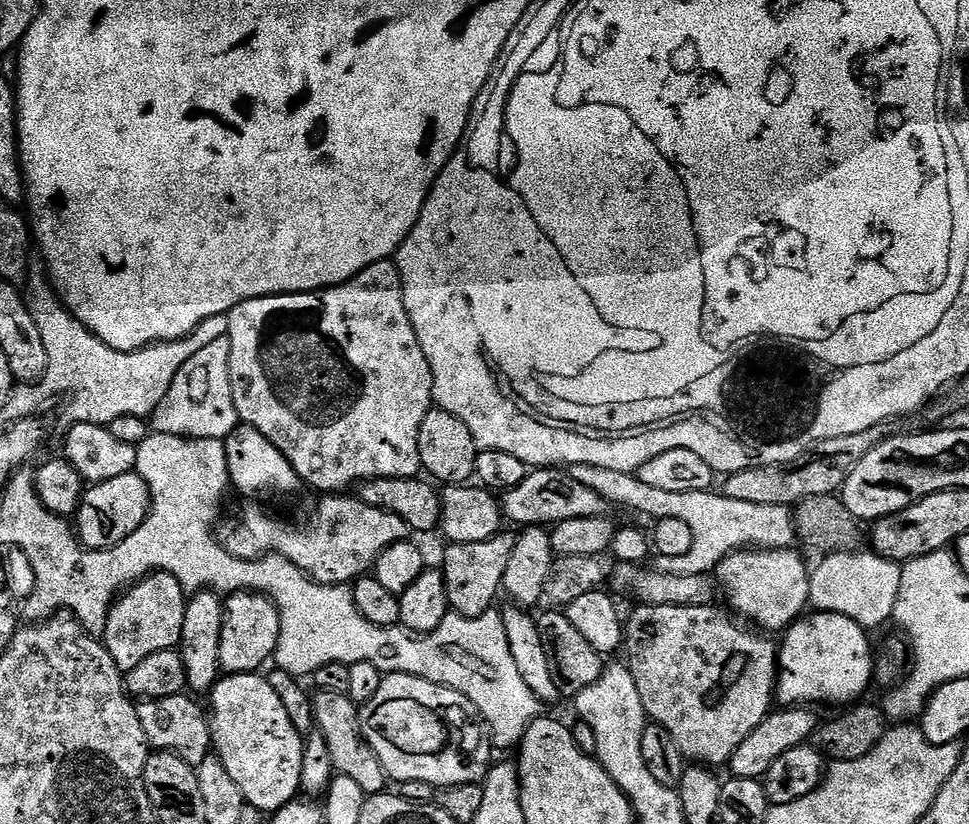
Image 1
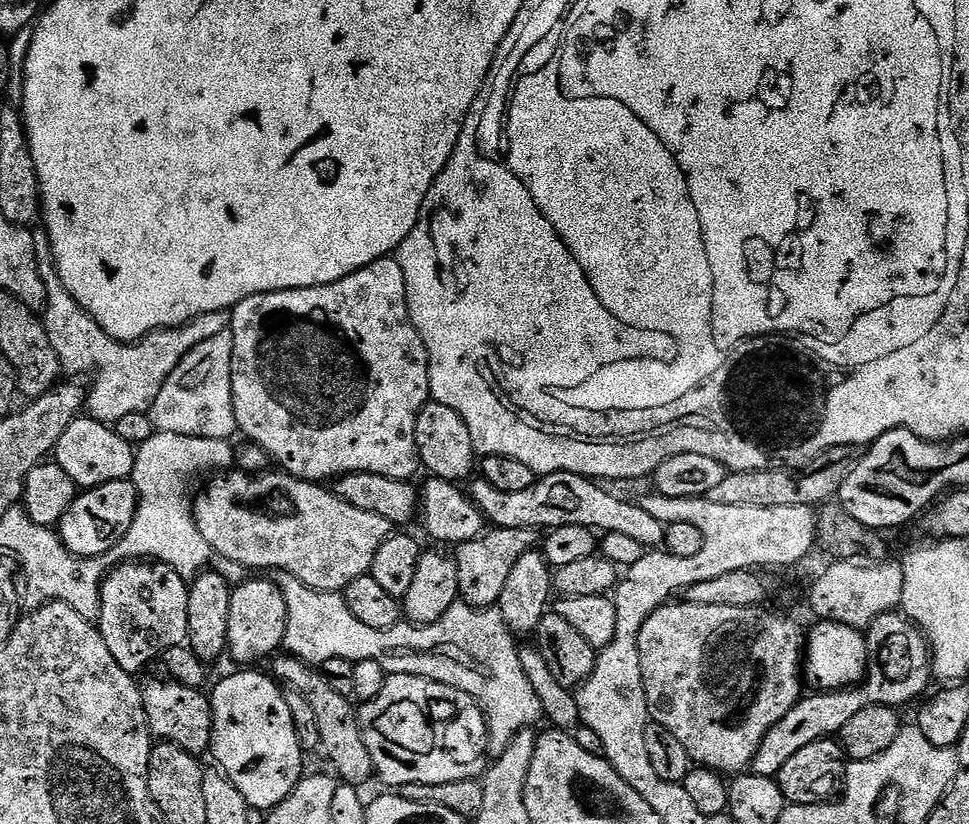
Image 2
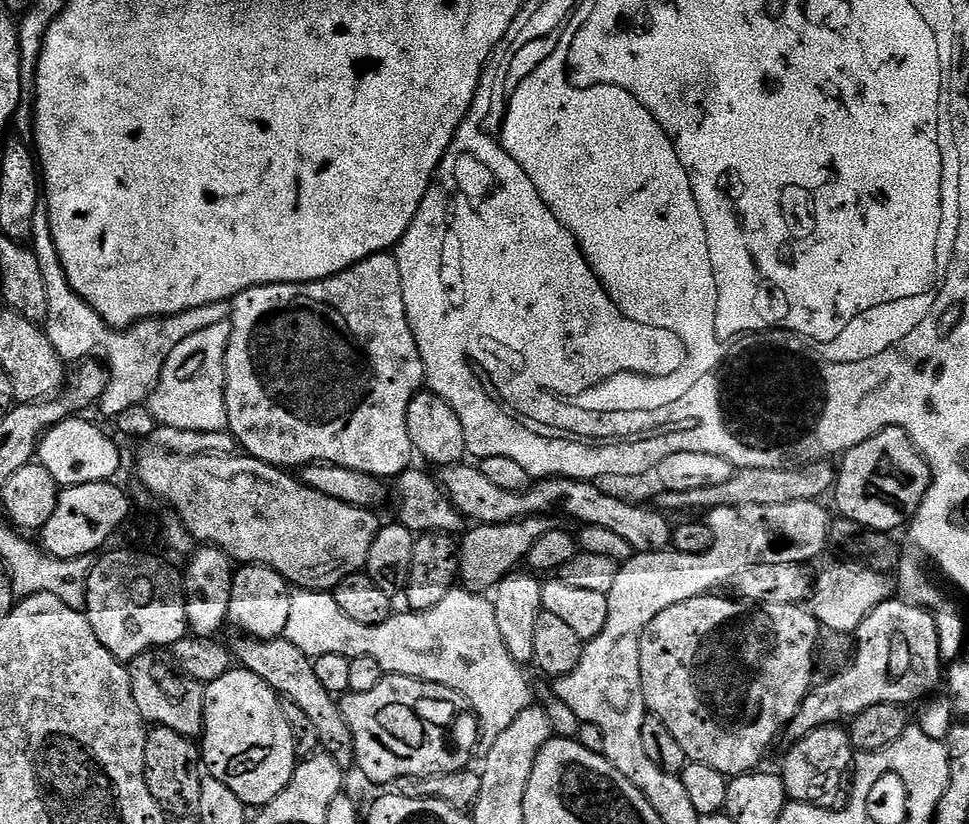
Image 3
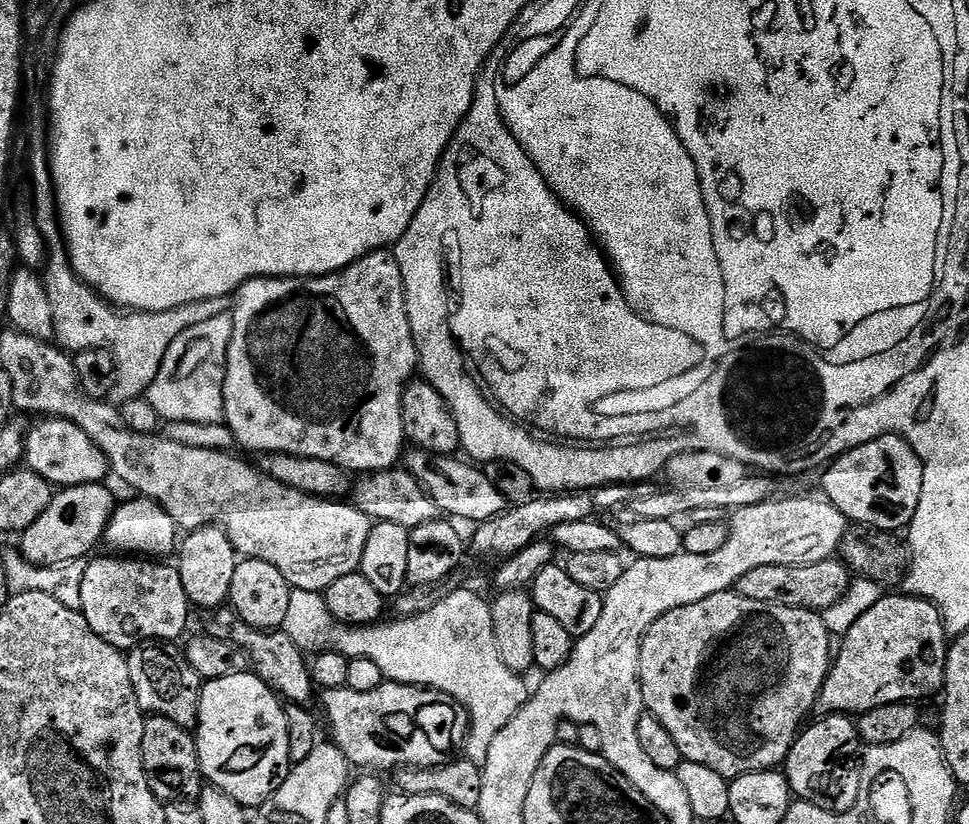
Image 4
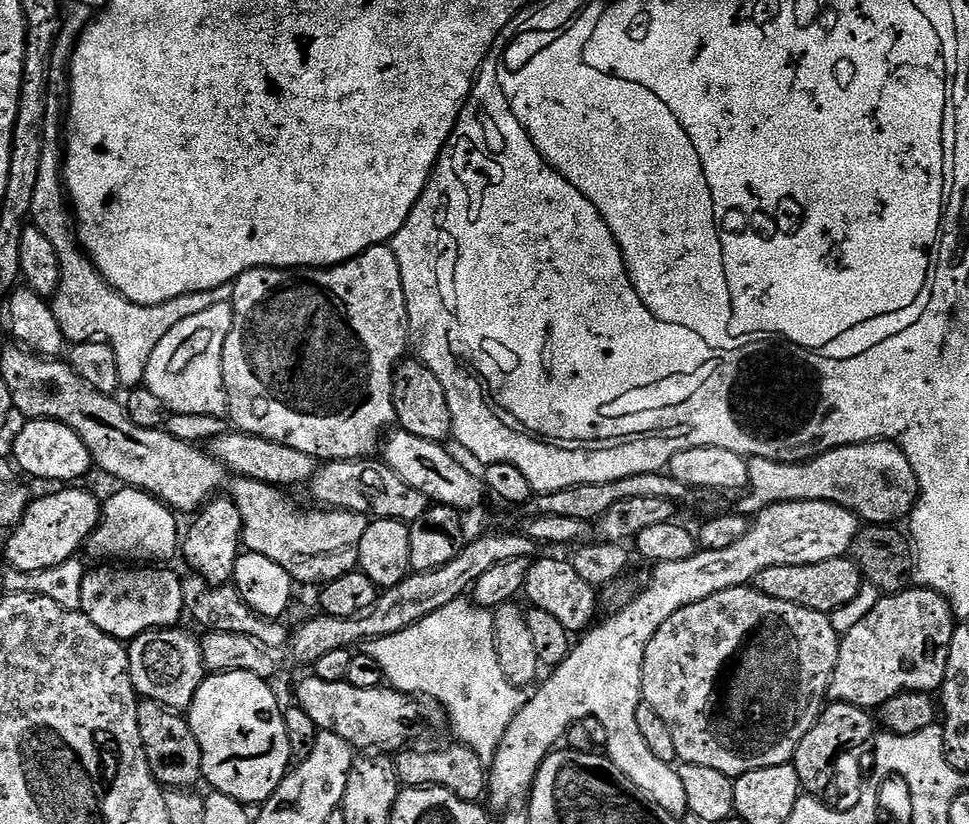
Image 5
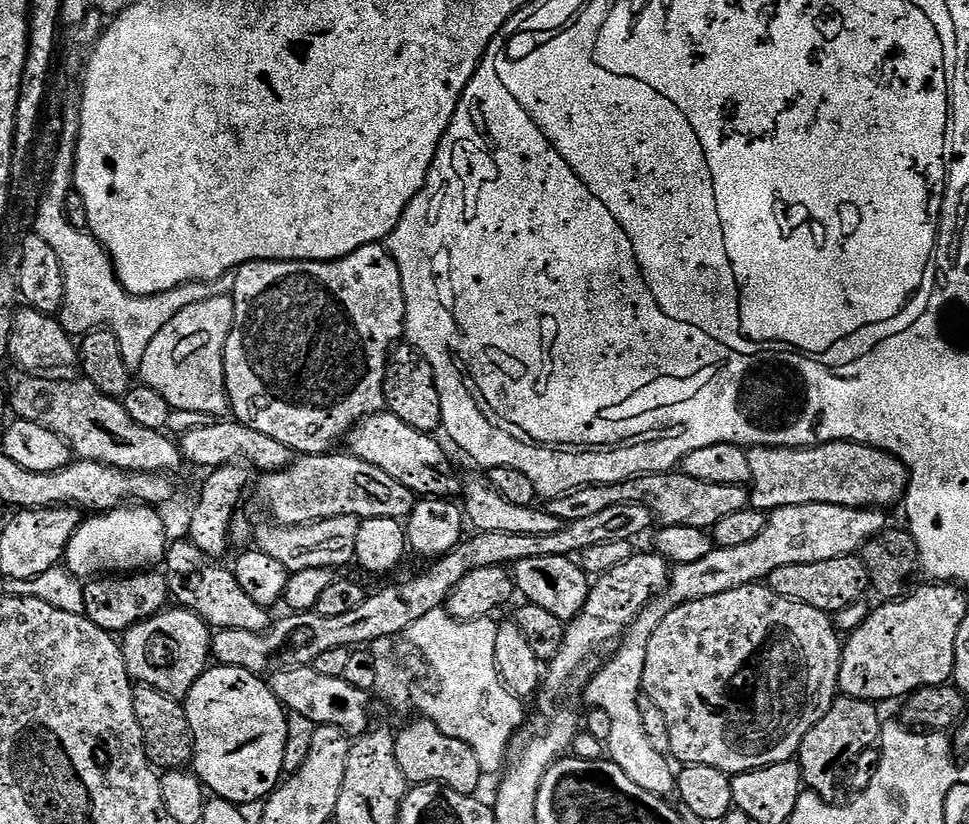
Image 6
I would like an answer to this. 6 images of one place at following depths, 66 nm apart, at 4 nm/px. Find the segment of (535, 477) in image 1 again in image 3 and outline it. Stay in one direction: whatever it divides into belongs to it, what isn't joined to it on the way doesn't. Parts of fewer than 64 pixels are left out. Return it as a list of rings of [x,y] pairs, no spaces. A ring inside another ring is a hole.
[[[461,462],[439,469],[441,488],[450,502],[460,511],[465,521],[482,524],[509,524],[515,520],[525,520],[528,516],[569,516],[577,520],[577,525],[593,524],[619,534],[630,542],[633,553],[669,551],[672,542],[673,521],[663,511],[655,507],[643,508],[628,500],[619,500],[600,489],[601,485],[586,480],[571,480],[565,476],[550,476],[547,480],[536,480],[524,492],[501,490],[491,484],[486,474],[475,463]],[[656,511],[656,512],[655,512]],[[668,519],[668,520],[667,520]]]

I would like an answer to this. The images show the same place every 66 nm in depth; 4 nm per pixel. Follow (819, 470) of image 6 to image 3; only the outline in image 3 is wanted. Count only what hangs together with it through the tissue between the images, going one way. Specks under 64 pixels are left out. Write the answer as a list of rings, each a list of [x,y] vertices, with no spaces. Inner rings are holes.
[[[887,428],[874,434],[866,442],[854,446],[849,452],[843,453],[838,464],[834,497],[836,496],[836,504],[840,507],[839,515],[843,519],[892,534],[895,533],[895,528],[903,529],[916,515],[918,506],[922,506],[922,498],[926,498],[926,490],[931,484],[932,471],[923,454],[913,446],[912,440],[903,430]]]

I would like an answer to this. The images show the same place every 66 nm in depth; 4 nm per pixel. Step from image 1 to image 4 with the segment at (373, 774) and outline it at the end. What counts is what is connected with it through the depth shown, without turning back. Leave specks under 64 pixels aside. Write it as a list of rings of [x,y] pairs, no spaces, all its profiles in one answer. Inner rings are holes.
[[[221,606],[211,613],[207,635],[223,640],[232,640],[239,648],[244,648],[254,665],[255,675],[265,680],[273,692],[285,701],[301,706],[311,705],[314,685],[312,670],[305,653],[289,638],[284,630],[261,630],[240,619],[240,615],[230,606]],[[305,659],[305,660],[304,660]]]

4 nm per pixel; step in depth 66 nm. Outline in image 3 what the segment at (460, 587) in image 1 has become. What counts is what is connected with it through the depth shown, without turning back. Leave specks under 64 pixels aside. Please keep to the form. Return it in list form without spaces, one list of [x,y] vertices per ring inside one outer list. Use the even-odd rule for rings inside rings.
[[[528,516],[525,520],[515,520],[509,524],[482,524],[472,526],[463,533],[458,544],[460,553],[459,579],[463,587],[477,594],[495,589],[500,581],[511,576],[527,561],[530,546],[554,527],[553,521],[546,516]]]

